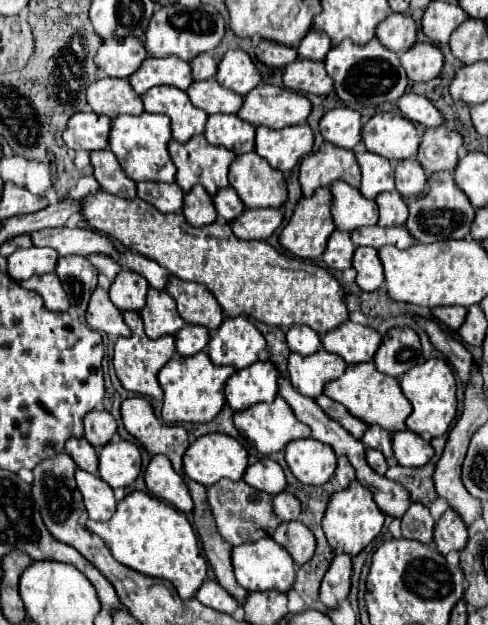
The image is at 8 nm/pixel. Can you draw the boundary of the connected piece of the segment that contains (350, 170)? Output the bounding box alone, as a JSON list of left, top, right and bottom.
[299,143,359,197]

